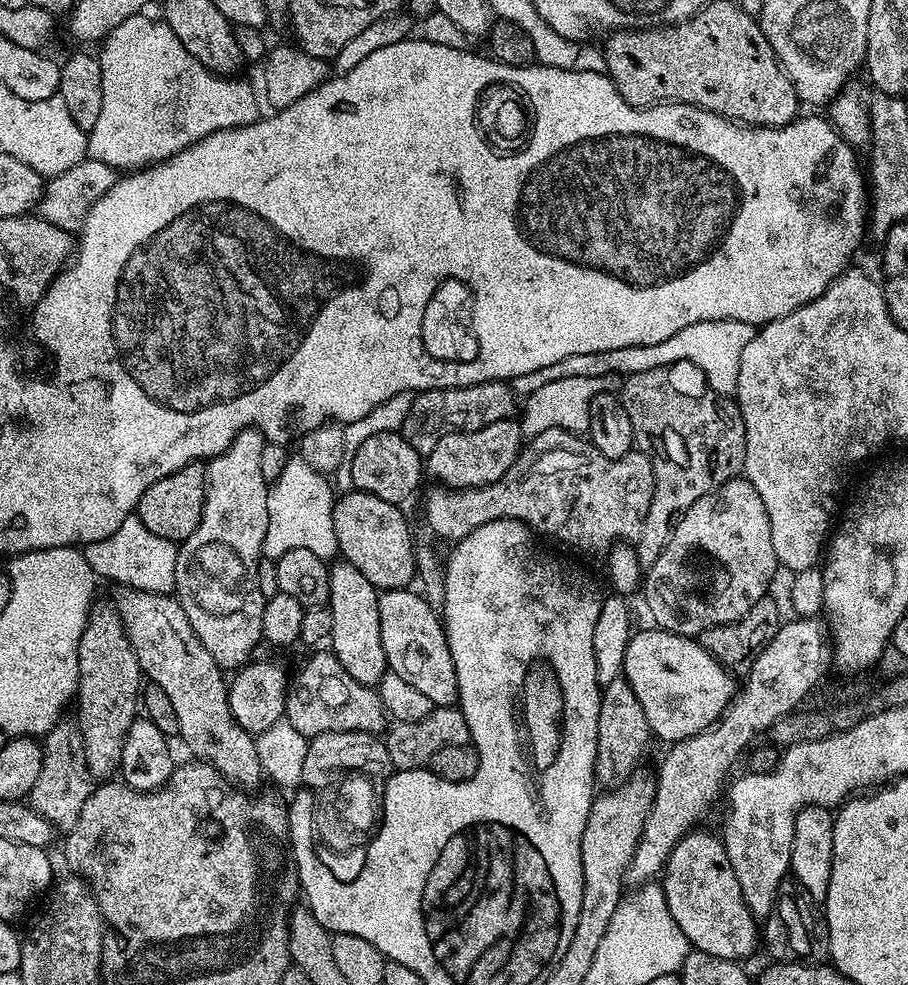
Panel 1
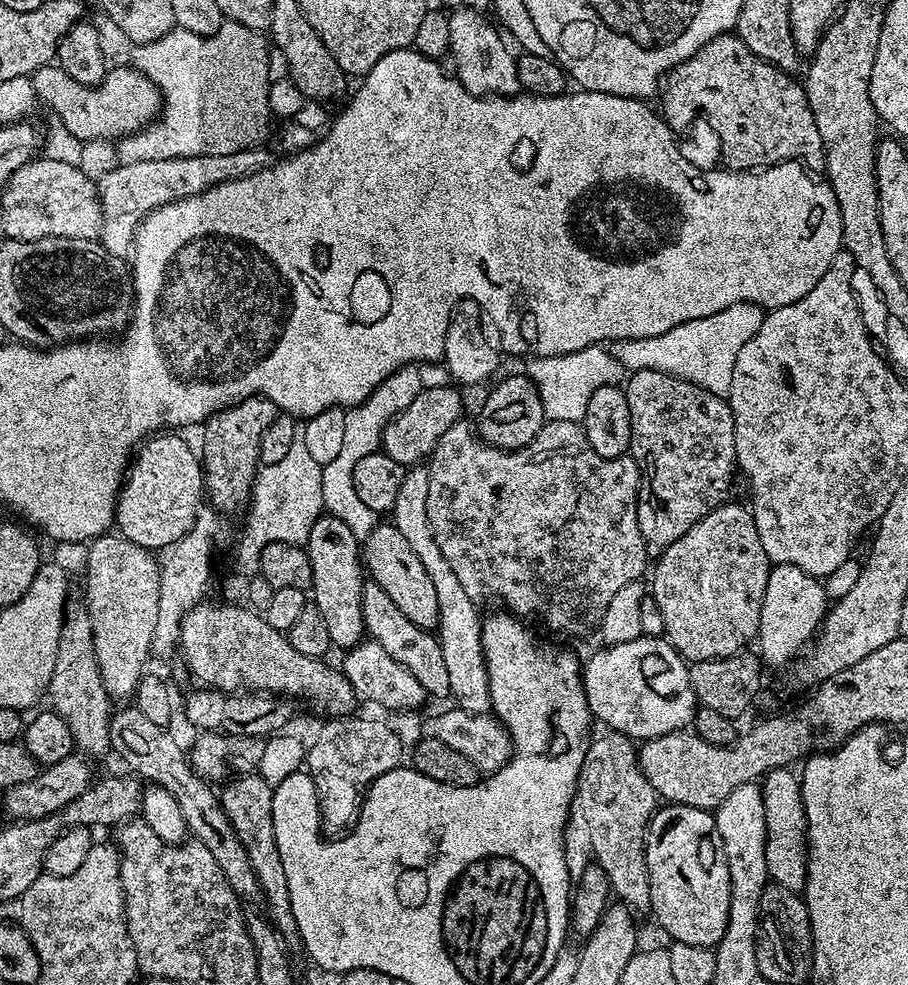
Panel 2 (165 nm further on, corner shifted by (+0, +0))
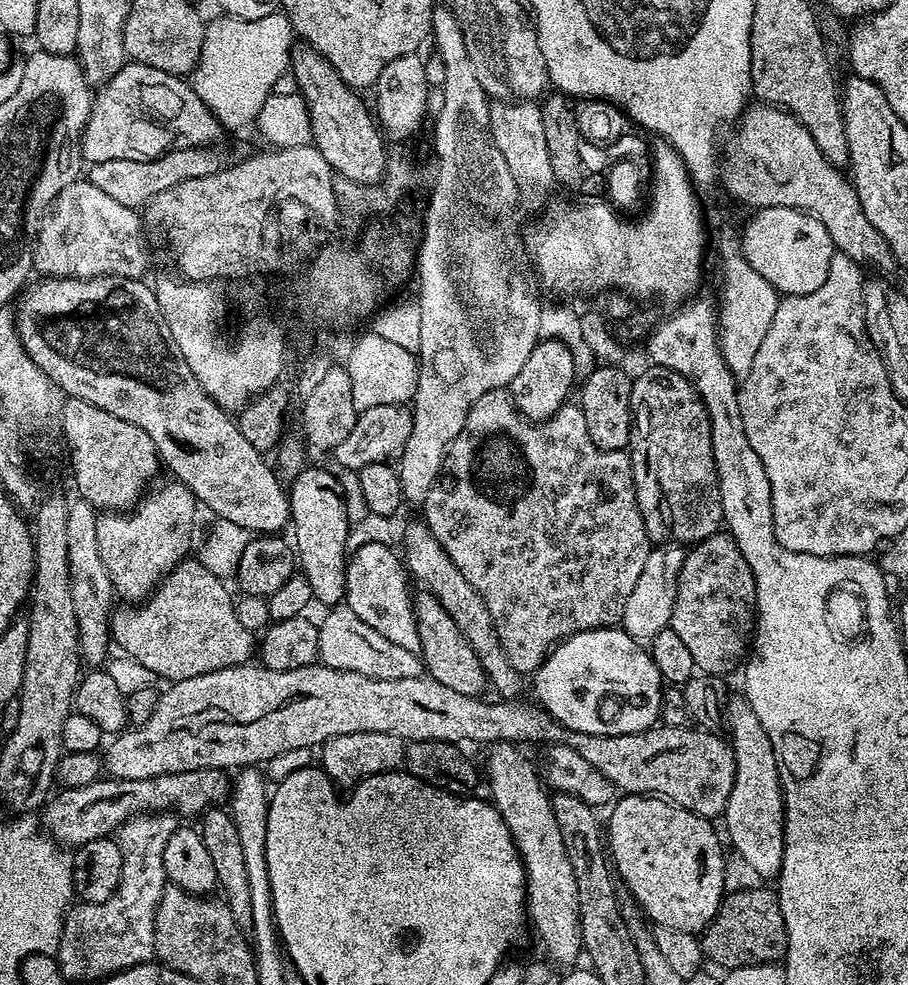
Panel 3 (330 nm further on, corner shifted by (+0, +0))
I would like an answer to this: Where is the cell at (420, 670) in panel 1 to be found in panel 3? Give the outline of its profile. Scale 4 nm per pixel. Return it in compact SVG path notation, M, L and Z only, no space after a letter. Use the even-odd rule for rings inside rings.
M364 544L353 551L348 557L348 573L346 574L346 590L343 603L366 626L378 630L382 638L394 642L394 646L402 646L402 650L419 653L418 622L412 609L413 593L408 593L410 576L402 563L401 557L396 556L384 544Z

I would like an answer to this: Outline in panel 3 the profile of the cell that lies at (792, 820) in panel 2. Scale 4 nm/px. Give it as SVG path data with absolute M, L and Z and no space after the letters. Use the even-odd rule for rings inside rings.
M736 694L733 700L731 697L727 701L726 724L727 727L732 727L730 743L736 763L736 773L734 774L734 788L730 790L730 798L726 802L726 810L722 817L725 828L723 831L726 833L730 848L730 843L732 843L733 850L744 859L745 866L754 875L761 876L764 879L761 881L772 882L779 877L784 849L784 795L778 774L778 762L774 758L774 746L770 746L770 737L767 736L766 730L762 730L762 722L758 722L758 714L754 714L750 702L745 700L743 695Z

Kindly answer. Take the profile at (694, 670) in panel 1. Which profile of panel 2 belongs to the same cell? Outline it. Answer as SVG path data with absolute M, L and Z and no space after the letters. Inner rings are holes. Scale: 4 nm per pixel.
M640 635L634 642L622 642L621 645L610 645L601 647L601 652L596 652L593 654L589 660L582 668L582 675L584 678L584 693L588 699L588 709L592 712L593 717L597 721L600 720L605 725L605 729L621 732L622 735L628 736L634 742L643 742L645 740L651 740L653 736L665 736L671 732L679 732L681 730L687 729L689 725L693 723L693 719L696 715L698 709L698 701L696 699L696 691L694 686L690 682L690 674L688 673L688 664L686 663L684 657L678 655L676 649L668 643L667 639L661 638L659 636L642 636Z

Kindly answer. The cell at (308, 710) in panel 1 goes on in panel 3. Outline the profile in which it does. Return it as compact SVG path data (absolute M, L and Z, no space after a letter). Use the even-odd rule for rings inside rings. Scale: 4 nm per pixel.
M199 559L183 560L139 607L120 606L124 608L117 607L113 611L110 617L111 643L115 647L117 644L127 659L146 666L146 670L155 673L158 678L169 676L167 679L172 682L249 663L254 656L254 633L242 626L236 613L234 596L228 593L226 585L228 584L223 579L208 570Z

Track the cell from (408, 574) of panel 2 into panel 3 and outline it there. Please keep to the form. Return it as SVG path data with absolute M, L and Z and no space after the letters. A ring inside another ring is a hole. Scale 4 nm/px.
M420 590L415 593L412 609L418 622L418 642L420 651L418 653L422 668L432 679L442 682L442 686L450 686L450 690L458 690L458 694L467 696L481 695L486 688L486 677L482 670L482 662L478 662L478 654L474 654L470 642L462 635L462 630L458 630L454 618L446 614L446 609L434 594Z

